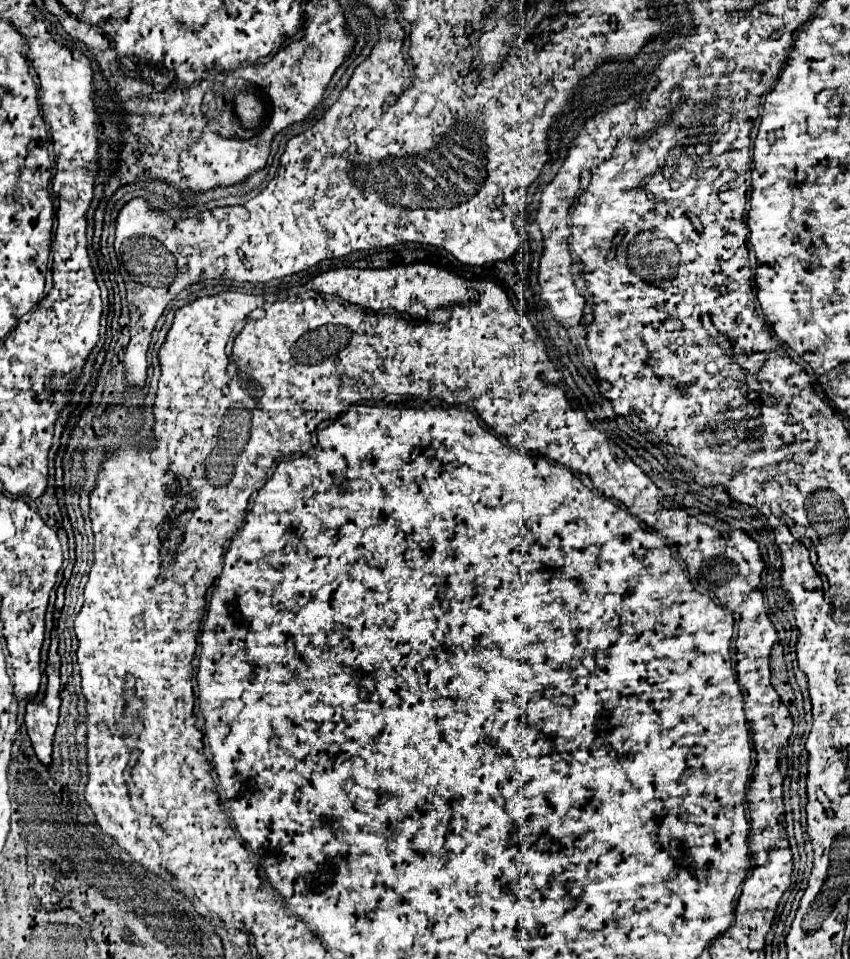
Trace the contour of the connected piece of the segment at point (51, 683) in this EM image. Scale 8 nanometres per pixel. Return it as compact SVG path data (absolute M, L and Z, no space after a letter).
M53 636L51 648L49 648L49 660L47 660L47 668L45 668L47 676L45 698L41 702L29 702L27 712L25 712L27 734L33 742L37 758L43 764L51 762L51 744L53 744L53 734L55 734L55 728L57 728L59 706L61 706L59 694L60 661L60 656L57 654L57 636Z

